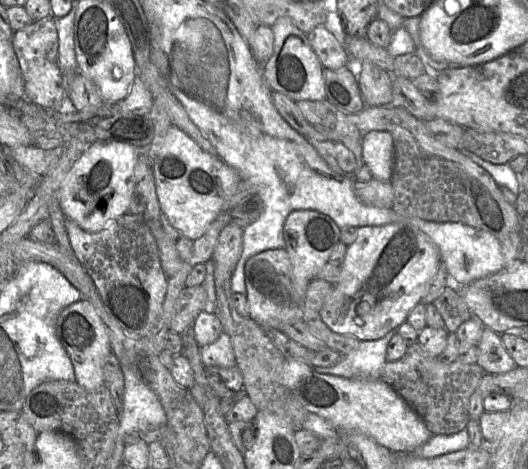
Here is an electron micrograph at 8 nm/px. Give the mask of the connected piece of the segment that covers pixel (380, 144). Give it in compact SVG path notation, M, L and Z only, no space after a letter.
M371 131L362 139L362 161L371 172L372 178L380 181L390 181L393 170L394 142L388 131Z

